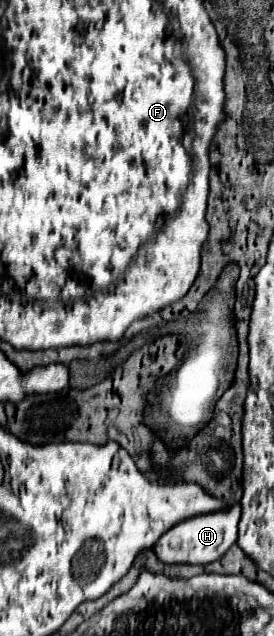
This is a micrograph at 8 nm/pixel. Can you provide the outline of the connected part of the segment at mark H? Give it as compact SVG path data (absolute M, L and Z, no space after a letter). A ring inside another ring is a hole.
M235 505L231 509L225 511L215 511L215 513L203 513L203 515L195 515L171 527L153 547L155 555L163 561L163 563L191 563L191 565L199 565L199 563L211 563L219 557L223 557L227 553L227 549L235 543L238 537L239 515L241 515L241 507Z

